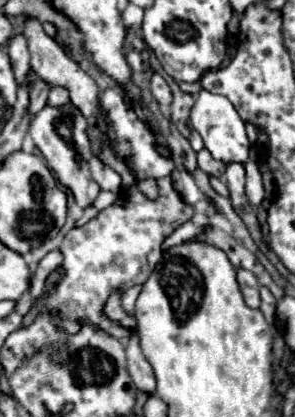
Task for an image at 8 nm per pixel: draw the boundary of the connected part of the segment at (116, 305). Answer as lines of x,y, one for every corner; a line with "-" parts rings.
115,292
111,294
111,298
107,298
105,306
103,306
103,314
105,318
109,318
111,322
119,322
119,326
131,330
131,332
137,332
137,322
133,316
129,316
123,306
121,306
121,296
123,292

